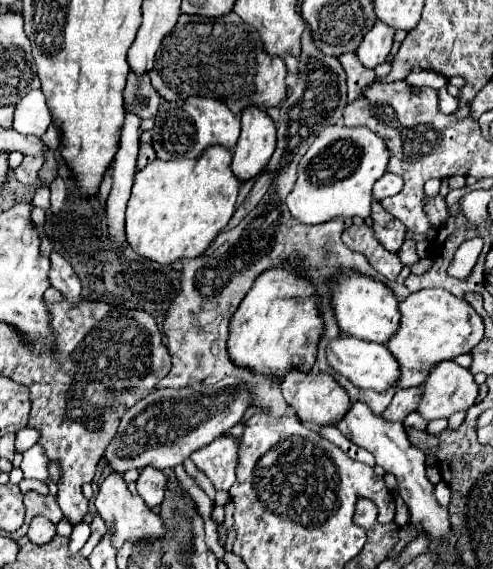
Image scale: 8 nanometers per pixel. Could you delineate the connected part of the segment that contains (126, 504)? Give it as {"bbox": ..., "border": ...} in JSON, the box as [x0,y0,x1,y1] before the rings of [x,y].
{"bbox":[95,475,165,549],"border":[[[109,475],[101,485],[99,485],[99,493],[95,499],[95,507],[97,513],[103,517],[105,525],[113,531],[113,547],[121,549],[125,541],[131,541],[133,545],[145,543],[145,541],[157,541],[165,537],[165,525],[161,521],[161,517],[145,505],[145,501],[139,495],[131,495],[127,489],[127,483],[123,481],[121,475]]]}

